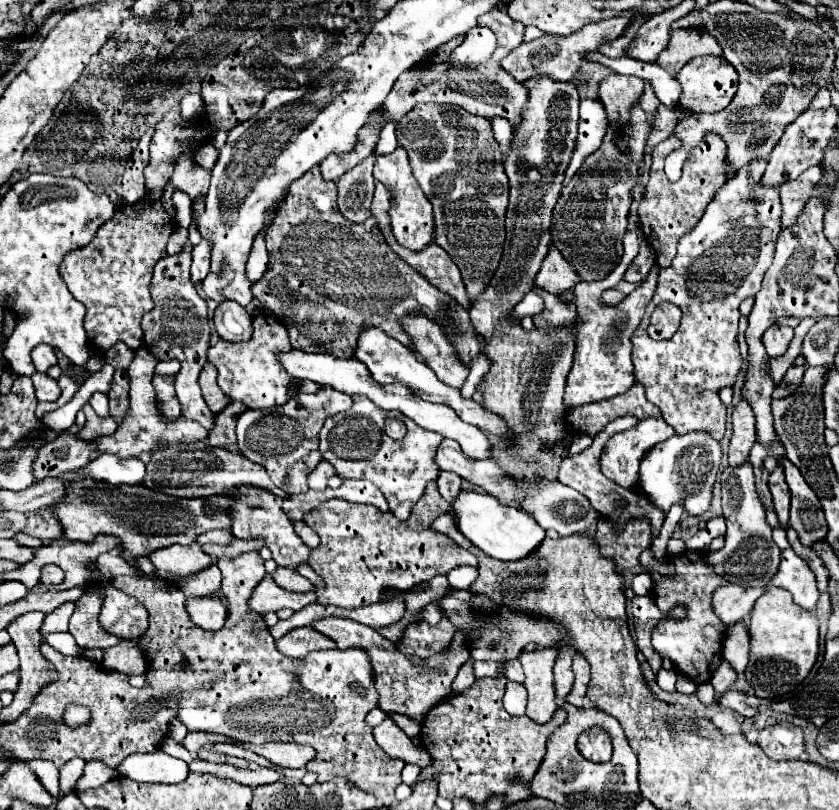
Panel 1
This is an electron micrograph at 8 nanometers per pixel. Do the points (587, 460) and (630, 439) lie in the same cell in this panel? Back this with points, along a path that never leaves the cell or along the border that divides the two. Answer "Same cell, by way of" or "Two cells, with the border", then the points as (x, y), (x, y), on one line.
Two cells, with the border (605, 474), (603, 474), (600, 459), (607, 442), (612, 437), (615, 437), (615, 434), (635, 429), (635, 426), (638, 426), (640, 422)

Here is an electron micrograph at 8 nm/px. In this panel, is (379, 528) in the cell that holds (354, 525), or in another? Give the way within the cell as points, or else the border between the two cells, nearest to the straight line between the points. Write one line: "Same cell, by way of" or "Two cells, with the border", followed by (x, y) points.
Same cell, by way of (367, 530)

